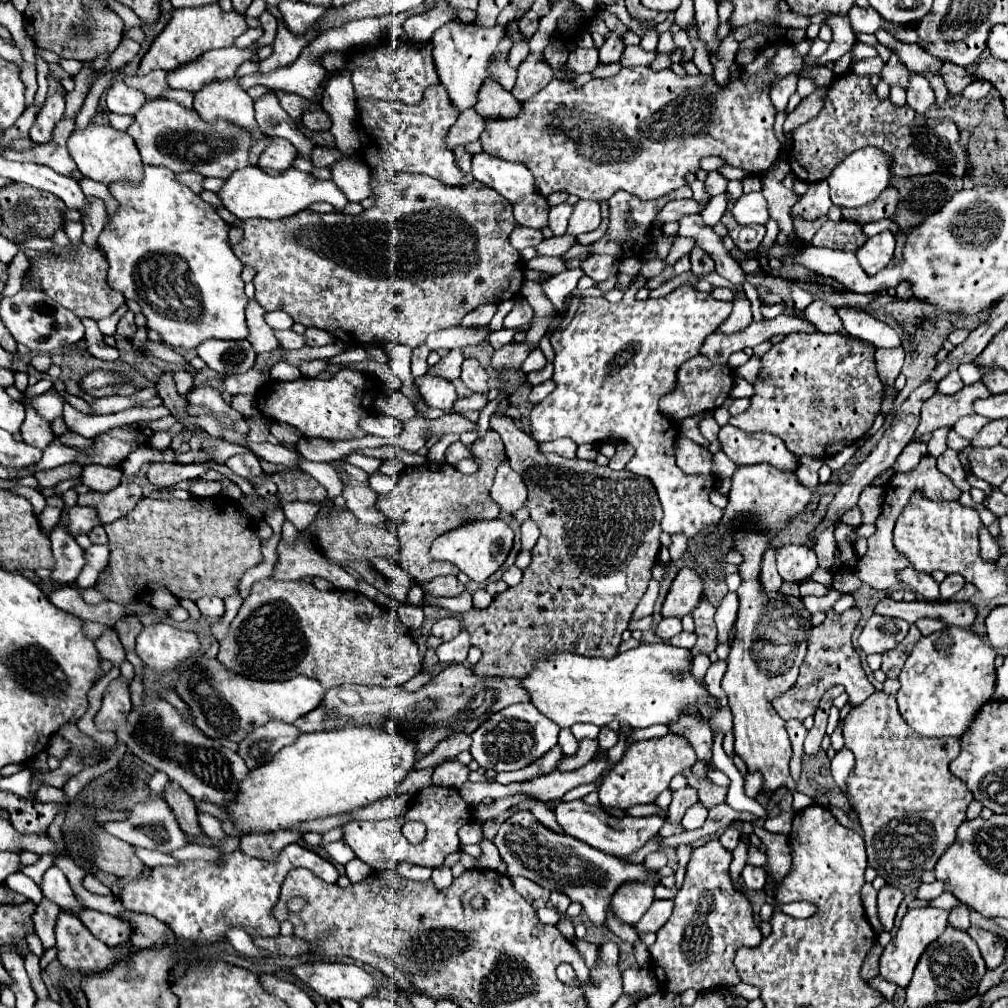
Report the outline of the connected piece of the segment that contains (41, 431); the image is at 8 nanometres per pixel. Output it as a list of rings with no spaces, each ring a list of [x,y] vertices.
[[[26,405],[26,419],[22,423],[22,439],[24,439],[24,443],[30,443],[32,447],[40,447],[40,449],[46,449],[46,445],[54,441],[50,421],[44,419],[30,405]]]

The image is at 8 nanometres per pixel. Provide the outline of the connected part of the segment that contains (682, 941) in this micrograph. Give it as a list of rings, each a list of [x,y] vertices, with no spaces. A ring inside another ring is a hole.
[[[718,839],[692,849],[684,885],[674,897],[672,917],[656,933],[658,939],[650,947],[652,971],[664,991],[682,993],[686,989],[706,991],[712,987],[738,985],[738,973],[732,963],[734,953],[742,945],[760,945],[762,933],[752,919],[752,905],[734,887],[730,863],[732,853],[726,851]]]

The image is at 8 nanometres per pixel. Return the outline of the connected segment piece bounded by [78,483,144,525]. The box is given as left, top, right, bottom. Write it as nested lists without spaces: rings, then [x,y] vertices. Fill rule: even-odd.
[[[120,483],[116,489],[108,493],[84,493],[78,497],[78,505],[94,507],[98,511],[98,519],[102,525],[108,525],[124,515],[128,515],[134,505],[142,499],[142,487],[136,483]]]

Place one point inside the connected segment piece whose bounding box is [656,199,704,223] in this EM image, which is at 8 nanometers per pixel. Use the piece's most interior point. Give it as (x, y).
(675, 210)

